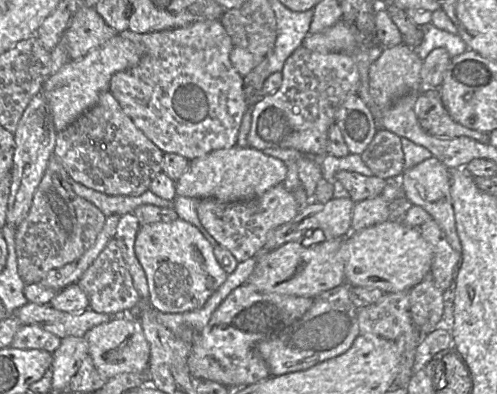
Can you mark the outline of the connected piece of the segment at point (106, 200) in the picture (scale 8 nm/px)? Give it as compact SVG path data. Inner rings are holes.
M69 178L72 190L79 197L94 204L106 217L111 215L122 216L133 211L141 205L155 205L162 208L174 207L174 201L162 199L153 194L149 189L140 196L107 195Z

